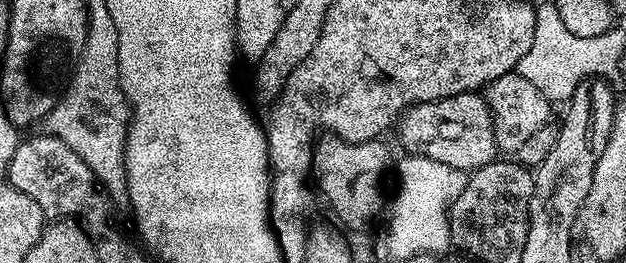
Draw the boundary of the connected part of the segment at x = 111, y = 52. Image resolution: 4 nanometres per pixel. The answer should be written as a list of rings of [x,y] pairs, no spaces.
[[[106,27],[91,28],[80,57],[71,68],[66,88],[57,105],[46,115],[42,127],[80,154],[115,208],[125,208],[128,203],[125,150],[130,116],[129,103],[119,85],[117,35]]]

